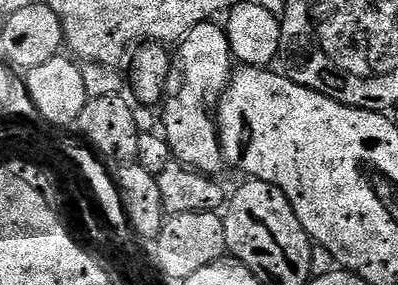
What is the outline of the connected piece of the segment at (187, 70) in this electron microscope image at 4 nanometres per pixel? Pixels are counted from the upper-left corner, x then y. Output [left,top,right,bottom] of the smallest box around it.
[162,20,234,175]

